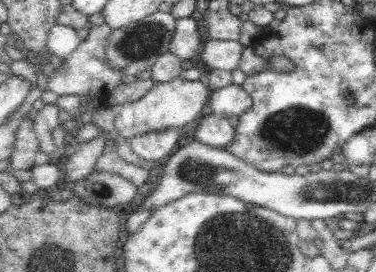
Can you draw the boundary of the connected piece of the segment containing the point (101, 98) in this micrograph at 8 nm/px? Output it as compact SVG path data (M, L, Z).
M106 24L88 27L87 37L80 40L78 47L65 59L64 67L54 69L50 75L45 75L45 85L48 89L46 91L54 92L58 96L86 96L88 105L91 101L98 100L100 105L94 107L92 113L92 115L96 115L96 112L106 105L108 97L124 78L118 70L112 70L108 66L106 56L104 56L104 45L106 45L106 39L108 39L110 31L112 31L112 28Z

